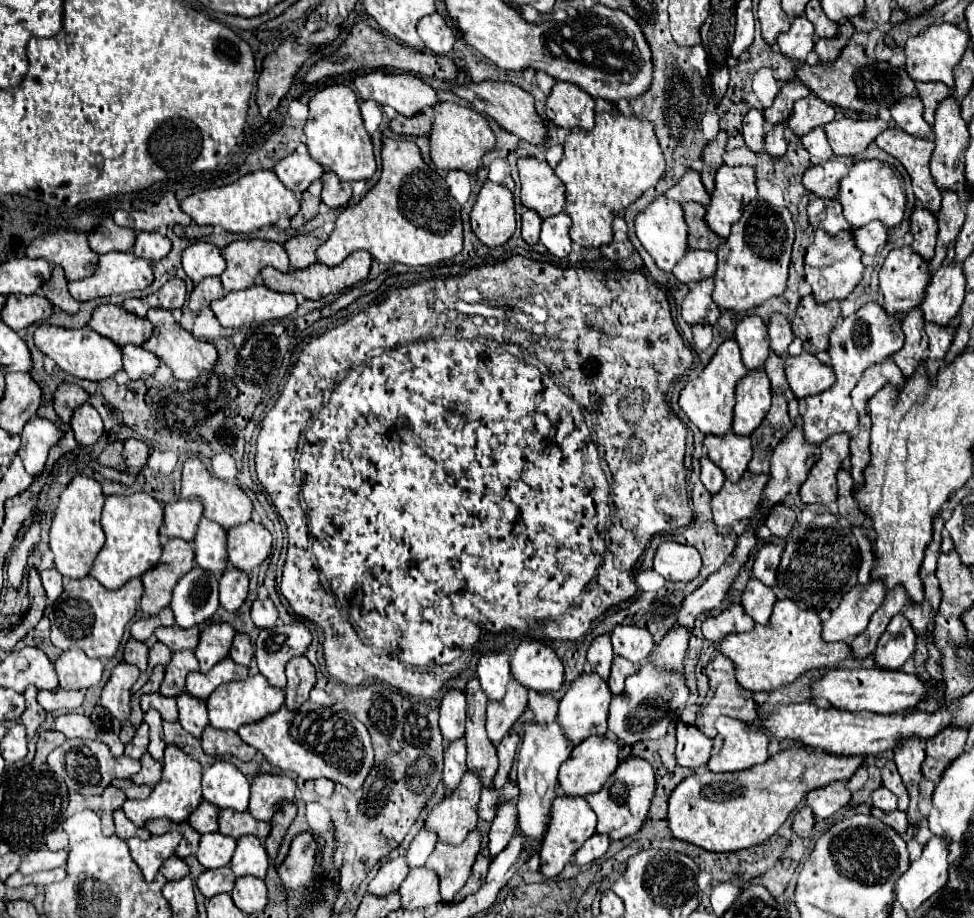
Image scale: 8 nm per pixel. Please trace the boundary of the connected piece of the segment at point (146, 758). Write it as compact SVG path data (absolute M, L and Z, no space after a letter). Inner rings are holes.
M145 753L143 757L141 757L141 765L143 765L143 769L135 775L135 777L131 777L131 781L133 783L137 783L137 785L149 785L149 787L155 787L157 783L159 783L159 777L161 777L161 763L159 761L153 761L153 757L149 755L149 753Z

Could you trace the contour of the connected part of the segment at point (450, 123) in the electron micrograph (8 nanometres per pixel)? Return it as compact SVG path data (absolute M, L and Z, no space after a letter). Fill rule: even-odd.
M441 101L433 109L435 109L435 121L429 133L433 163L443 171L459 169L473 175L479 169L483 155L495 147L495 135L489 127L489 121L481 113L451 101Z

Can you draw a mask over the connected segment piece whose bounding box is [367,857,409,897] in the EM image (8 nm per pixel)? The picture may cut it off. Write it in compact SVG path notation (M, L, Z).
M405 857L391 859L391 861L383 863L383 867L375 875L375 879L369 883L367 891L375 897L385 897L387 893L395 893L399 883L407 877L407 873L409 873L409 869L407 869Z

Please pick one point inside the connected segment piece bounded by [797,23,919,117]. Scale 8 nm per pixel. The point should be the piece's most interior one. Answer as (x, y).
(857, 82)

